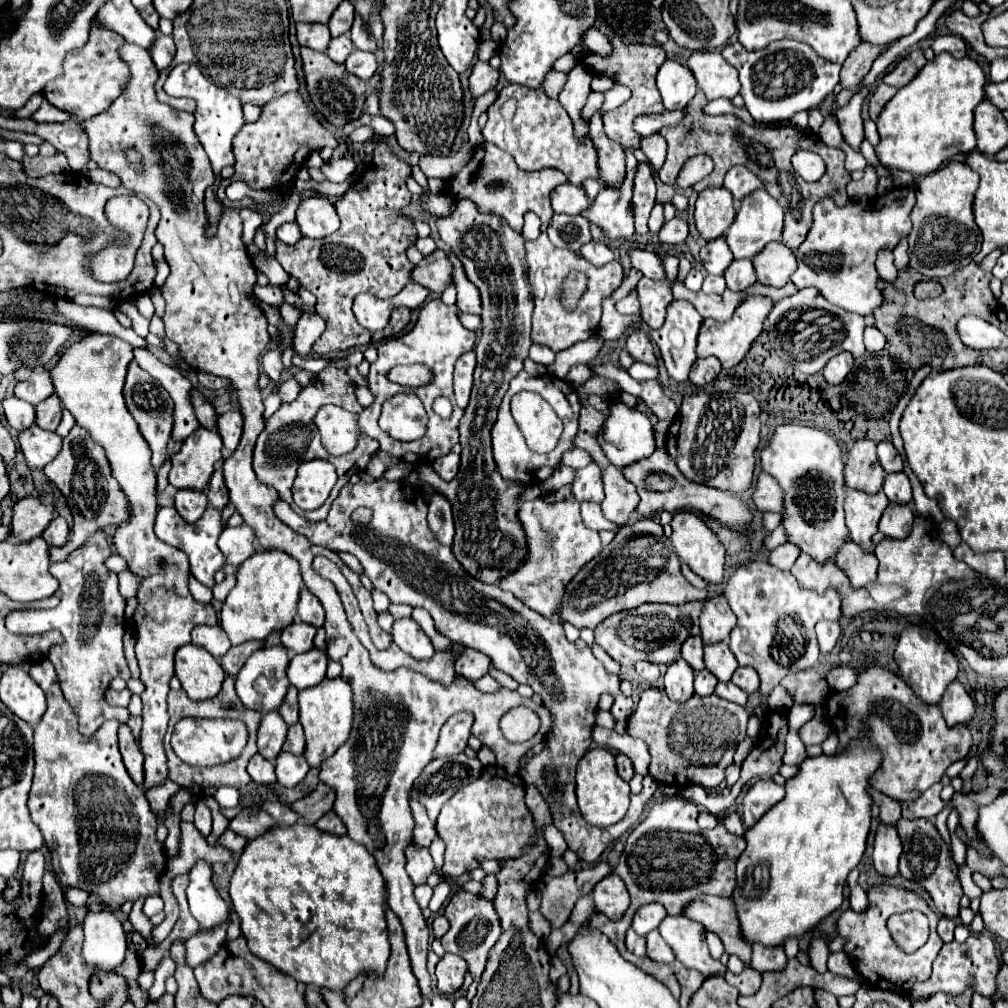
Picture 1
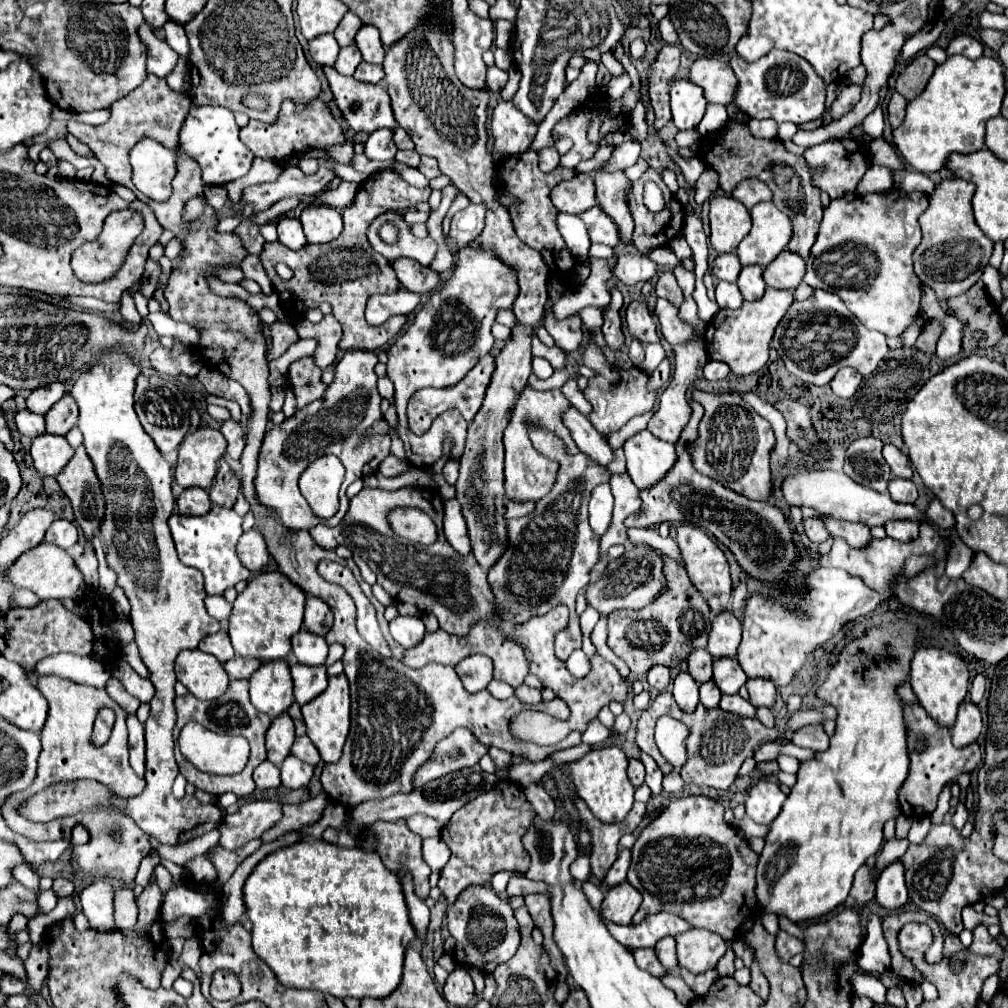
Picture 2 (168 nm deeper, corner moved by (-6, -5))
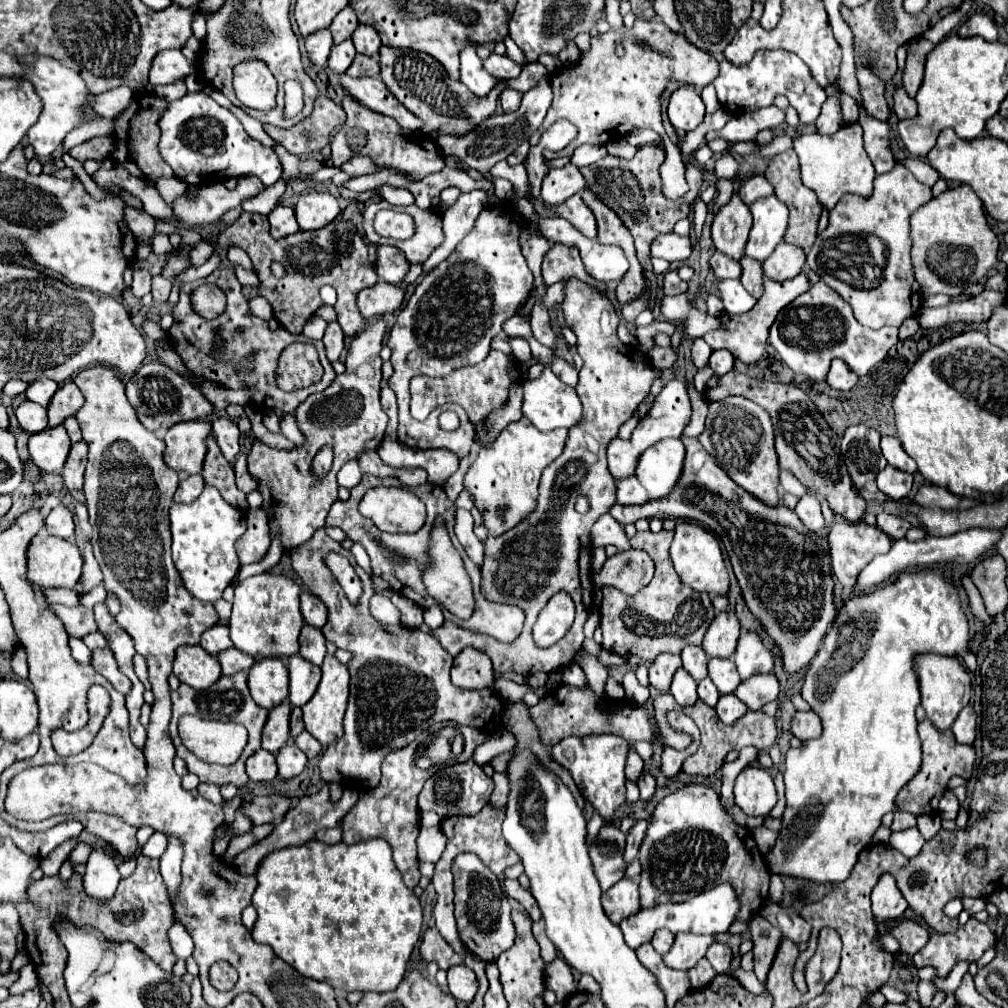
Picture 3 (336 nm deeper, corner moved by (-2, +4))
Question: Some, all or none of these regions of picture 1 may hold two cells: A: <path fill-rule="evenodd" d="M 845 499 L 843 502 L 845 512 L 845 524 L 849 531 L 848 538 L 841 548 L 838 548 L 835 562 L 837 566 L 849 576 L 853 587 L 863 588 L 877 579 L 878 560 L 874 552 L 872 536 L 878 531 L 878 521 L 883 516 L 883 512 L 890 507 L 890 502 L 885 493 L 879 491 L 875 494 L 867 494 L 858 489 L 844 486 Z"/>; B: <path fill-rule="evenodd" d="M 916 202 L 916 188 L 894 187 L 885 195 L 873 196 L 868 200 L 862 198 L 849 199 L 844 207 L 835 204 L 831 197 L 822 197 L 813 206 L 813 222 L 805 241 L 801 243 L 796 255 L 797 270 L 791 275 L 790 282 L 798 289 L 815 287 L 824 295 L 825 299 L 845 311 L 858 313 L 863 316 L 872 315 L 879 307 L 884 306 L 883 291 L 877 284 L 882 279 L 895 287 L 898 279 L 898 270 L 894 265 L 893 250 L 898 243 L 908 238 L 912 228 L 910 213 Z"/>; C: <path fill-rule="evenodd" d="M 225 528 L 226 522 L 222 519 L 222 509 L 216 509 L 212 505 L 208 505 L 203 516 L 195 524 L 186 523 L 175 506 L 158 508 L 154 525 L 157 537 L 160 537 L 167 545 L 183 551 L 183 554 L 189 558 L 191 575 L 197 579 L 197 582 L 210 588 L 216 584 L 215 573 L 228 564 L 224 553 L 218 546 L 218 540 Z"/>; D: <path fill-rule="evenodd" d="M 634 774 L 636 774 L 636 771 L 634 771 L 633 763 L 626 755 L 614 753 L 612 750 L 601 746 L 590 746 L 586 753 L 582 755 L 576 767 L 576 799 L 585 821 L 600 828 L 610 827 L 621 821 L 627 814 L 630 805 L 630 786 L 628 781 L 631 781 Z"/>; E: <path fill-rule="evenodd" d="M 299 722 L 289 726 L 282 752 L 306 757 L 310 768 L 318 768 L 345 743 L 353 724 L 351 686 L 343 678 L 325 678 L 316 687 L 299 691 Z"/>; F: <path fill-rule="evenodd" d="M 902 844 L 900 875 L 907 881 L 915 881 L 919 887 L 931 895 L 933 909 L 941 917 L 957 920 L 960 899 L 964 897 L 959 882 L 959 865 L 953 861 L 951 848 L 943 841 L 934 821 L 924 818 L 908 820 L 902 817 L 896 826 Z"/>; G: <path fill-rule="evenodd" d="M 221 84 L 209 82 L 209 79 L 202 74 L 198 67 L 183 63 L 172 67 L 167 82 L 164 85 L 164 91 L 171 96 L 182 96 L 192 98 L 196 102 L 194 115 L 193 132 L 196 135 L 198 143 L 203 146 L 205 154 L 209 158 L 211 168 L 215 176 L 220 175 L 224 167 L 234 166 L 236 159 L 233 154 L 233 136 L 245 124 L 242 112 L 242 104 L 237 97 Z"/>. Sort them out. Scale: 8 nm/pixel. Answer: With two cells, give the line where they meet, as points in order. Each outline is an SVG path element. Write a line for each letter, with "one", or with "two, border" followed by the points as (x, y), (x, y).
A: two, border (848, 538), (867, 549), (873, 550)
B: two, border (891, 252), (889, 250), (882, 250), (874, 262), (875, 270), (882, 277)
C: one
D: two, border (616, 753), (616, 771), (627, 782)
E: two, border (299, 721), (305, 740), (304, 755)
F: one
G: one

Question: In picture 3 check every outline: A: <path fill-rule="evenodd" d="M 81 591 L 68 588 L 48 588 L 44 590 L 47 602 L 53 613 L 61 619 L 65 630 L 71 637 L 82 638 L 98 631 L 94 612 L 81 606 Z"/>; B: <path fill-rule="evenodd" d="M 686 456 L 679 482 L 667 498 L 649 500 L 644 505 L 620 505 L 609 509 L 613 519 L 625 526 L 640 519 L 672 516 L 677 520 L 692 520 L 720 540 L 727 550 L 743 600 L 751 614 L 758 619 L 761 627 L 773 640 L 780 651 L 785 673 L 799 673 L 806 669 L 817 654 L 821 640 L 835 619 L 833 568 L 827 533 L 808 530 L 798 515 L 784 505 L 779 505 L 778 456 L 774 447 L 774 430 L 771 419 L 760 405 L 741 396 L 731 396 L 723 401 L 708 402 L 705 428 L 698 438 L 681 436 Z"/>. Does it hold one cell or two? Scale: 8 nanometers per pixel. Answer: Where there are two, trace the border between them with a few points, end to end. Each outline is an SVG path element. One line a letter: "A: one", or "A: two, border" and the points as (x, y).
A: two, border (51, 604), (61, 603), (70, 606), (79, 604)
B: two, border (698, 438), (698, 442), (703, 449), (732, 480), (769, 506), (778, 505)

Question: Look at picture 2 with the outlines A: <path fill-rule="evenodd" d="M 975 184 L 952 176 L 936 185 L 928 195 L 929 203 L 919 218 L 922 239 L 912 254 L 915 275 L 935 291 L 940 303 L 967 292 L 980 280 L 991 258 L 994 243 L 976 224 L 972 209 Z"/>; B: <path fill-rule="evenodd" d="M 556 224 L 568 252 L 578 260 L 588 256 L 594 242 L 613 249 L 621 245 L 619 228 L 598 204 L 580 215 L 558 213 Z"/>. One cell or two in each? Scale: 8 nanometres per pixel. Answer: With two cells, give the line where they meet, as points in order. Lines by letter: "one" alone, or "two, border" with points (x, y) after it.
A: one
B: two, border (580, 215), (589, 239), (592, 242)

